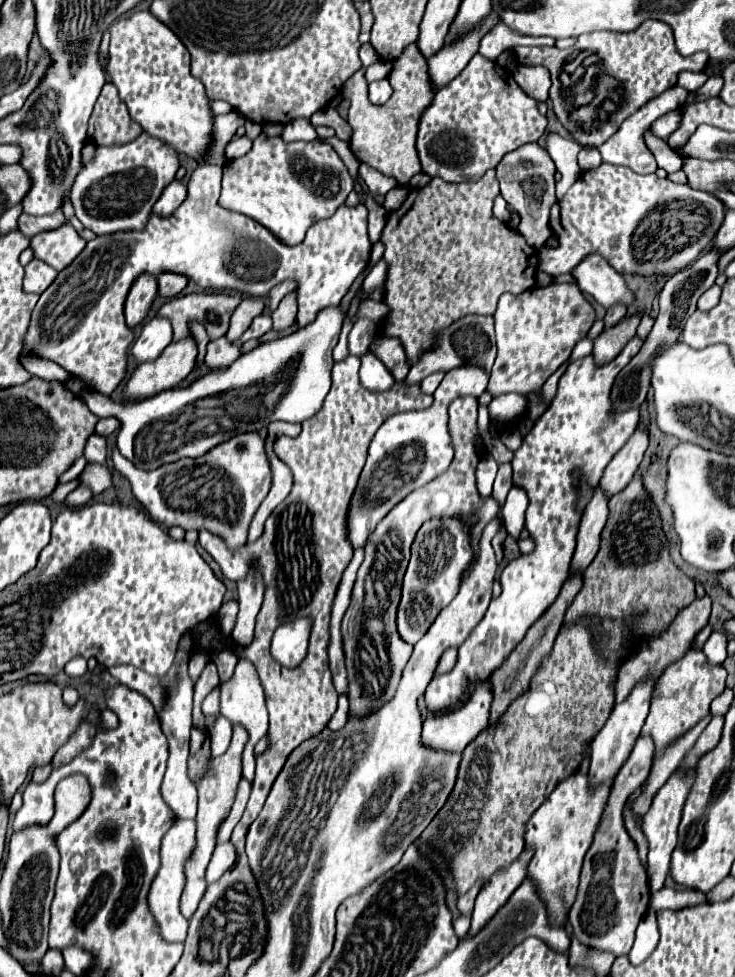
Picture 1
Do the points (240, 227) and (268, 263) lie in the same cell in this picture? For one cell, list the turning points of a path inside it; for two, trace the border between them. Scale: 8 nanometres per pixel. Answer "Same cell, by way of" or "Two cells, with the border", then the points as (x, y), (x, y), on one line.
Same cell, by way of (254, 247)

